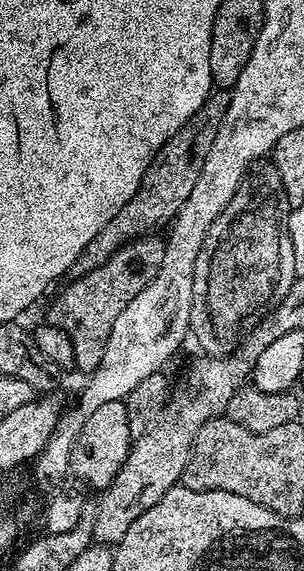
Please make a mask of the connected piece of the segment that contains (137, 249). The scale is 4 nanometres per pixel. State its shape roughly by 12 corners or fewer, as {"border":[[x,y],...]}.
{"border":[[139,237],[49,306],[85,376],[123,308],[155,279],[164,241]]}

